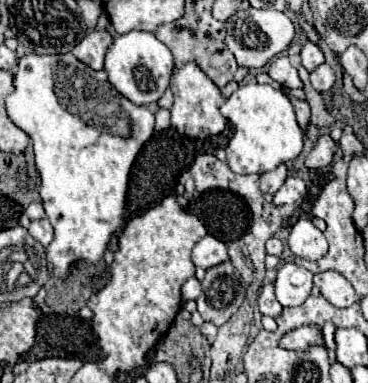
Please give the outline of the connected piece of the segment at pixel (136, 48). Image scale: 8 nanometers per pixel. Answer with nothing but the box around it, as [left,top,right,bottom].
[105,32,174,106]

